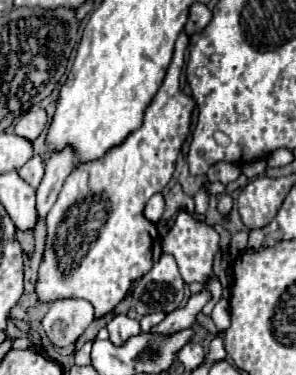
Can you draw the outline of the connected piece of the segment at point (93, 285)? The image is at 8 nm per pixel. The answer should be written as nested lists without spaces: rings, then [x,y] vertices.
[[[182,30],[172,62],[168,66],[166,78],[156,92],[154,100],[150,102],[144,124],[134,130],[120,146],[110,150],[98,162],[90,162],[84,166],[76,166],[64,182],[64,188],[52,206],[46,218],[46,246],[44,256],[38,268],[38,282],[36,282],[36,296],[38,302],[56,302],[62,298],[82,298],[94,306],[94,316],[102,318],[122,302],[130,290],[130,286],[140,280],[162,256],[162,238],[154,222],[144,218],[144,206],[148,198],[168,184],[178,152],[190,132],[190,116],[194,110],[194,98],[186,96],[180,90],[180,72],[184,66],[184,50],[188,46],[188,34]]]

